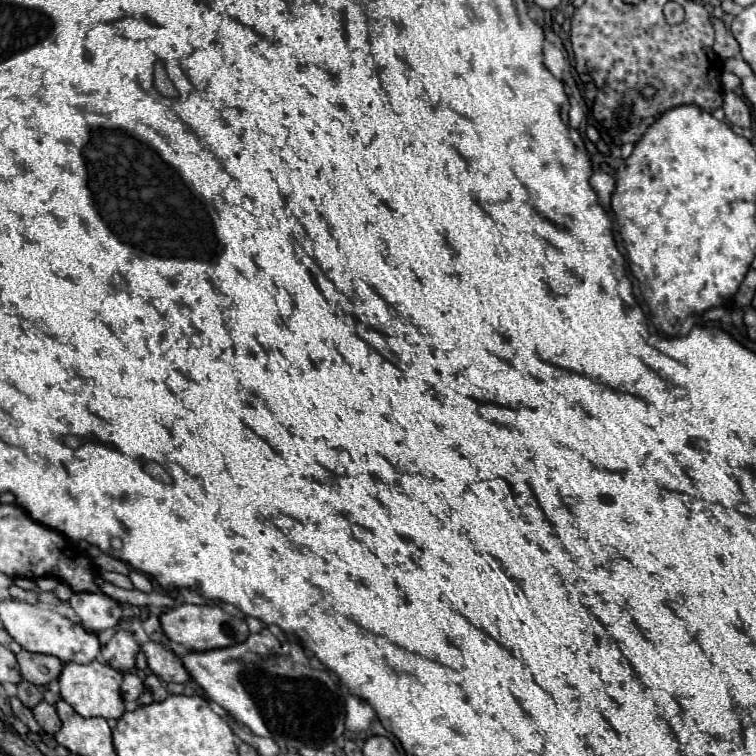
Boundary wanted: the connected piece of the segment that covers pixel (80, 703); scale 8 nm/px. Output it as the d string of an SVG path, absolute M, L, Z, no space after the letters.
M91 661L87 665L79 663L65 663L63 671L59 675L59 687L61 687L61 697L83 717L103 717L103 719L119 719L125 711L125 703L121 699L121 685L123 675L115 671L113 667Z

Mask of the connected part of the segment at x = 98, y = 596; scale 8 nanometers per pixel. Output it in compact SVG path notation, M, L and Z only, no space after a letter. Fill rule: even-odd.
M101 591L73 593L69 603L75 609L75 613L81 617L83 627L93 633L99 633L101 629L109 629L117 625L123 615L123 605Z

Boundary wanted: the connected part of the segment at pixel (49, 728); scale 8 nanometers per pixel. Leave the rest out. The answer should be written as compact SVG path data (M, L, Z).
M41 701L41 703L33 709L33 715L35 715L37 723L41 725L41 729L45 729L47 733L57 733L57 731L59 731L59 727L61 727L59 715L57 715L55 707L49 705L47 701Z

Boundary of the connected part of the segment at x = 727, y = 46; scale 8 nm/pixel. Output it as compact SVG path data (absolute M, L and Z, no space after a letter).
M711 19L713 27L715 27L715 53L721 59L729 59L729 57L737 57L739 55L739 43L735 41L735 37L731 35L731 31L725 29L721 19Z

